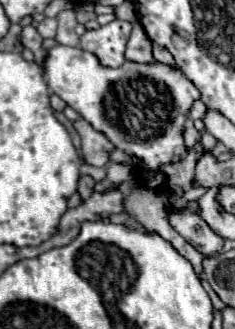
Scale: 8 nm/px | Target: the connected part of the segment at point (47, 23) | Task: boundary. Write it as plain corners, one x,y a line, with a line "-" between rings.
44,19
42,23
38,23
38,33
46,39
46,37
54,37
56,35
56,19

